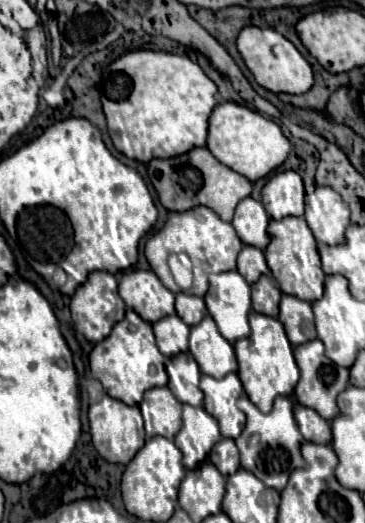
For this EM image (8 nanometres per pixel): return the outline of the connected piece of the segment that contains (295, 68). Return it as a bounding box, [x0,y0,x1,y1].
[237,26,313,94]

